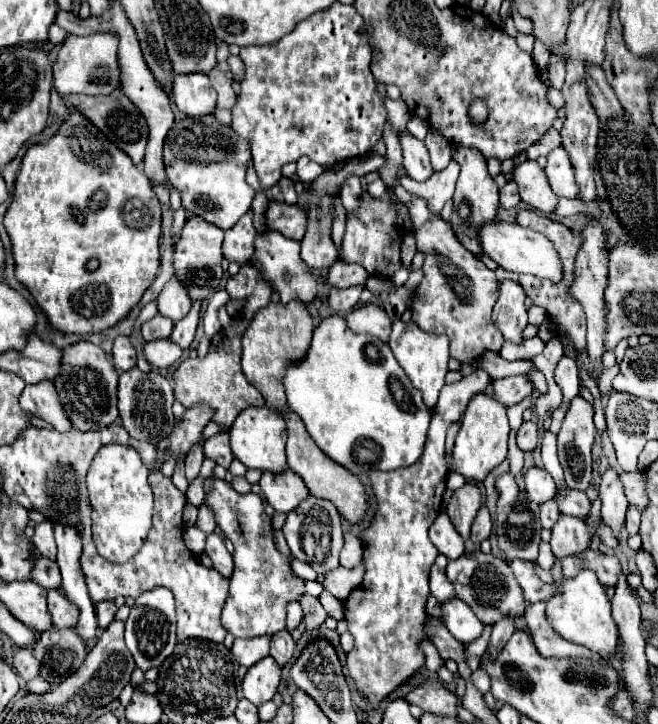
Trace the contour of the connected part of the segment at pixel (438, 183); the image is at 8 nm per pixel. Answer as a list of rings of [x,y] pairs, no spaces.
[[[452,160],[448,168],[444,168],[442,172],[434,172],[432,178],[428,178],[426,182],[417,182],[406,176],[401,179],[401,184],[409,193],[424,198],[428,202],[428,210],[438,216],[444,202],[450,200],[454,194],[458,172],[460,172],[460,166],[458,162]]]

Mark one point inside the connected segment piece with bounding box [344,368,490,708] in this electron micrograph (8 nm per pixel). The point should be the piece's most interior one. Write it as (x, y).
(386, 614)

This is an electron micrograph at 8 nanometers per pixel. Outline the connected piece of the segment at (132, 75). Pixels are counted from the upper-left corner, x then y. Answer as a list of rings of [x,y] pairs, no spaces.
[[[110,2],[110,10],[106,10],[104,14],[100,16],[90,16],[90,18],[80,18],[80,16],[74,16],[72,12],[64,12],[60,10],[58,12],[58,18],[56,18],[56,24],[62,26],[64,30],[68,30],[70,34],[76,34],[76,36],[88,36],[88,34],[94,34],[94,32],[106,32],[106,30],[114,30],[118,32],[120,36],[120,48],[118,48],[118,60],[120,60],[120,70],[122,70],[122,92],[142,110],[142,114],[146,116],[146,122],[150,126],[150,138],[148,138],[148,150],[146,150],[146,158],[144,158],[144,172],[156,180],[156,182],[162,182],[166,172],[164,172],[164,162],[162,162],[162,144],[164,144],[164,138],[174,122],[174,114],[170,110],[170,100],[168,100],[168,94],[158,86],[158,82],[154,82],[154,76],[150,74],[150,68],[146,66],[144,58],[142,58],[142,52],[140,52],[140,44],[138,44],[138,38],[136,38],[136,32],[134,32],[134,26],[130,24],[130,20],[126,18],[124,14],[124,8],[120,6],[120,2]]]

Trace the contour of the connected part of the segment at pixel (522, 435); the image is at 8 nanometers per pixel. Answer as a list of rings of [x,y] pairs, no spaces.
[[[528,420],[520,426],[518,430],[518,448],[522,452],[532,452],[536,448],[536,444],[540,442],[540,436],[538,436],[538,424],[534,420]]]

